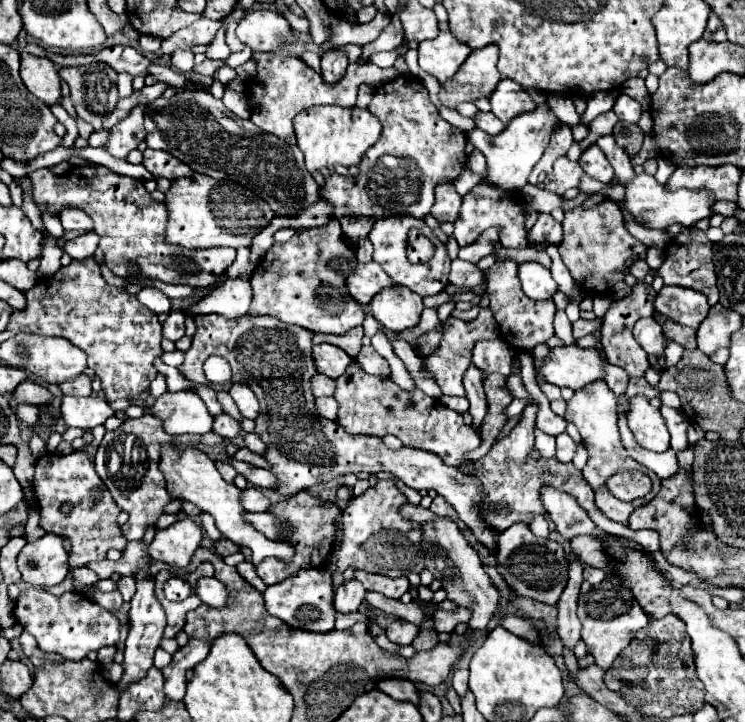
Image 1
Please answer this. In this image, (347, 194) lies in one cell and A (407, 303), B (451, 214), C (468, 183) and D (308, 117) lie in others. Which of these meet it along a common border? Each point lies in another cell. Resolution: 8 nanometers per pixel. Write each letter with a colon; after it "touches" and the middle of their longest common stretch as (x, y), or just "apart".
A: apart
B: touches (434, 192)
C: touches (459, 174)
D: touches (379, 136)

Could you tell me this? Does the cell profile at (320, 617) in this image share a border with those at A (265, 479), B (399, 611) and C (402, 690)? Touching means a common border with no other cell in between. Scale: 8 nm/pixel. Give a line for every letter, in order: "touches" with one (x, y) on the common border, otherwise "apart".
A: apart
B: apart
C: apart

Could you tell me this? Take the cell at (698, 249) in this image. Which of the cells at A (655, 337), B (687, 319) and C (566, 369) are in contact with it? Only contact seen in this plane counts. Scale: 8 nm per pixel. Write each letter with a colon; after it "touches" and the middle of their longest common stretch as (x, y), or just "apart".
A: apart
B: touches (691, 289)
C: apart

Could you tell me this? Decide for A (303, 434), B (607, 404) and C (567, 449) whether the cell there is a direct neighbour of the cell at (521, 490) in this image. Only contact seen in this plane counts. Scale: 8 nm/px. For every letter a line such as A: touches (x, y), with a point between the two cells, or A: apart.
A: touches (479, 500)
B: touches (595, 502)
C: touches (562, 461)

